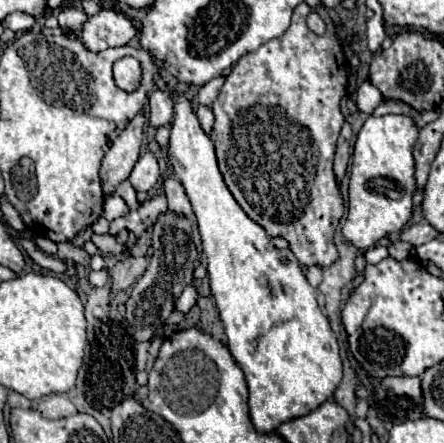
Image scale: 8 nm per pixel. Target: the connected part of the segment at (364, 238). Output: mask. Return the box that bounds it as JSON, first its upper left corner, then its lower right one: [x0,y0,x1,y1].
[342,114,420,250]

